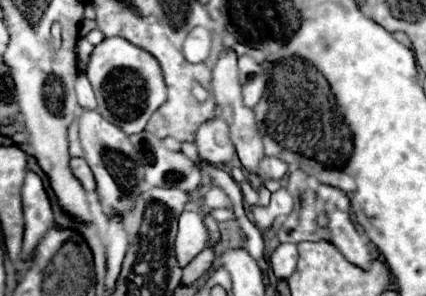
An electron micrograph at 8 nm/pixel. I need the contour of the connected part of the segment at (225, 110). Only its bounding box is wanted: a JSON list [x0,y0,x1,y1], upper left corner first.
[212,45,264,171]

